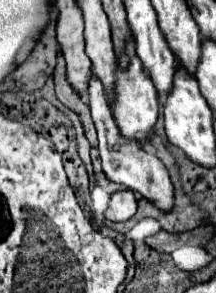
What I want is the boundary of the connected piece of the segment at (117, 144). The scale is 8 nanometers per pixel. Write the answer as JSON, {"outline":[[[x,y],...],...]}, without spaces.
{"outline":[[[90,73],[90,85],[88,85],[88,93],[90,93],[90,109],[92,109],[92,119],[98,131],[98,149],[100,149],[100,159],[102,159],[102,169],[106,173],[106,177],[112,183],[124,185],[132,191],[138,191],[142,197],[154,201],[160,209],[172,209],[172,183],[168,179],[168,171],[162,165],[162,161],[148,153],[146,149],[138,149],[138,145],[134,145],[134,141],[126,141],[126,137],[122,137],[118,133],[118,125],[114,125],[114,117],[110,111],[110,105],[106,101],[106,93],[102,89],[102,83],[98,81],[98,77],[94,77],[94,73]]]}

